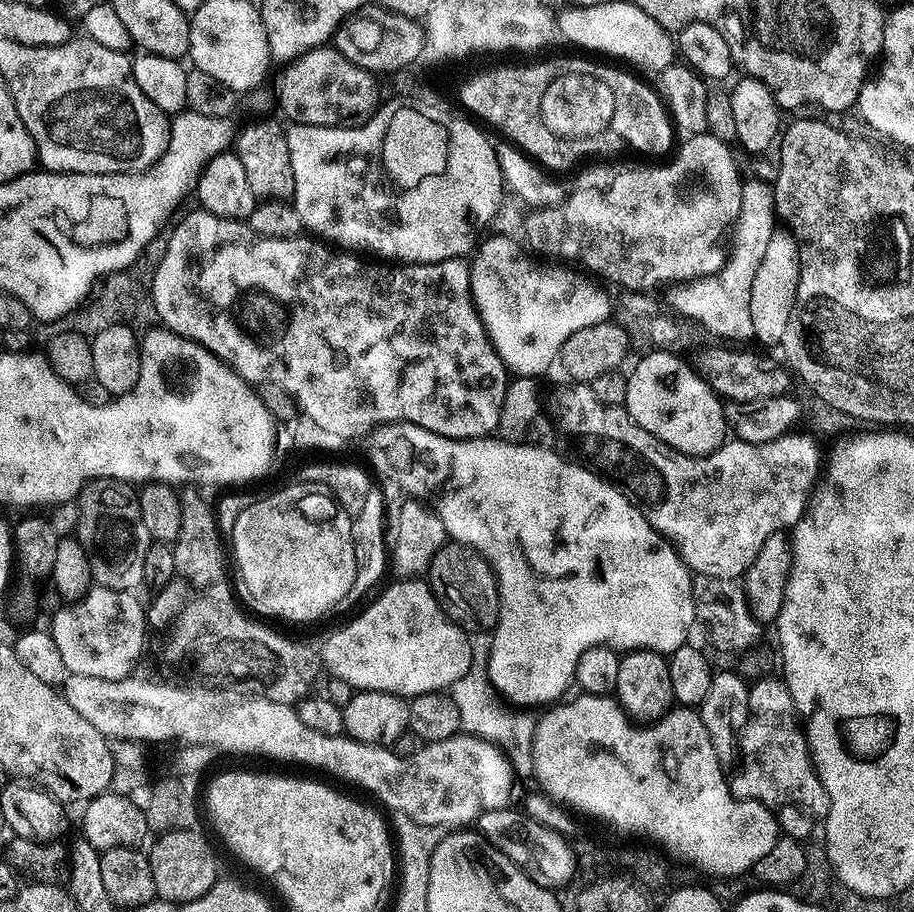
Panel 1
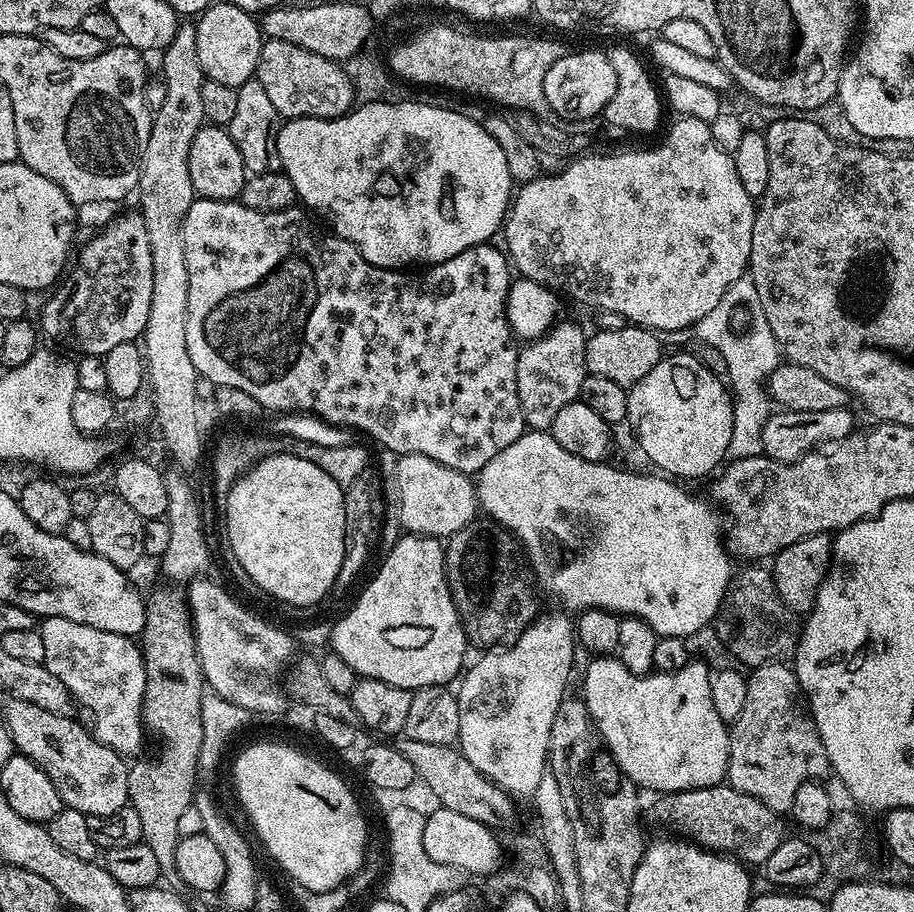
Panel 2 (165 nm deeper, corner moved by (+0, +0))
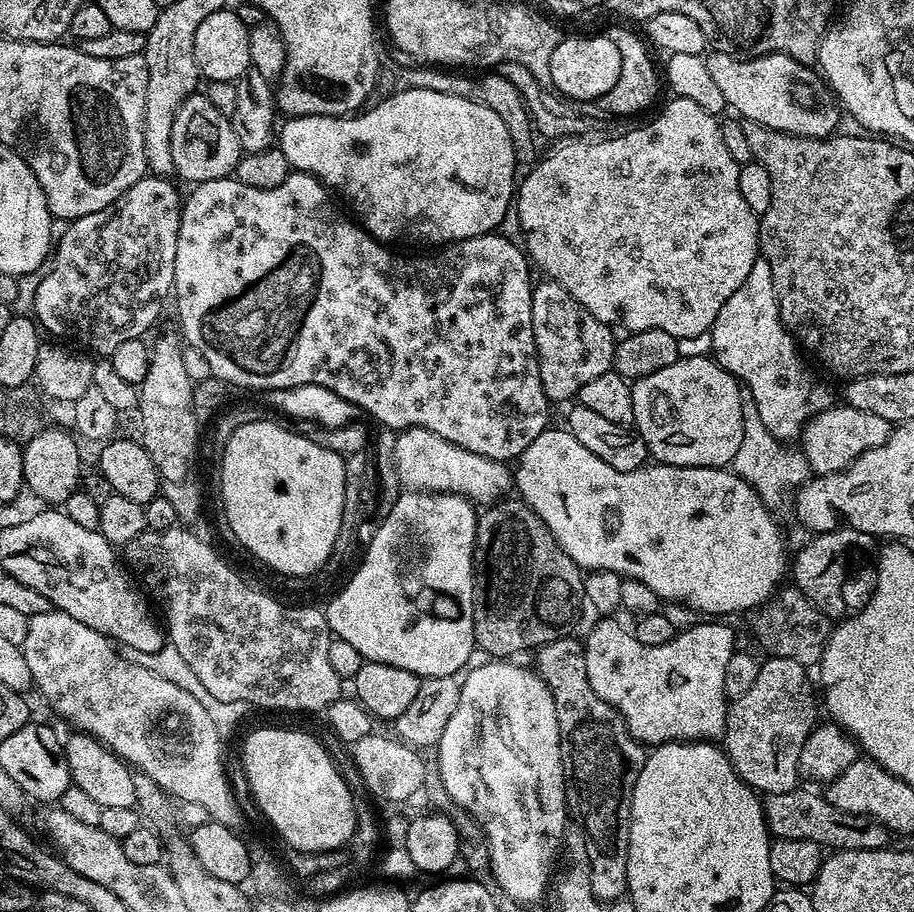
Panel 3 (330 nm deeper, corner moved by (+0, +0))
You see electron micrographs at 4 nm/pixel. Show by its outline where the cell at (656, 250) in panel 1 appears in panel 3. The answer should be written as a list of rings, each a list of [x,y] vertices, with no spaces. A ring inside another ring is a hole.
[[[677,96],[669,99],[669,104],[660,112],[657,120],[644,124],[641,128],[632,128],[613,140],[600,140],[597,144],[580,144],[584,142],[568,142],[557,150],[553,156],[539,161],[531,169],[532,172],[518,184],[514,196],[514,216],[520,219],[520,228],[524,231],[523,247],[533,265],[544,271],[549,280],[558,282],[575,300],[582,302],[594,318],[603,324],[618,323],[626,326],[629,333],[642,330],[666,330],[666,334],[675,336],[681,342],[687,342],[691,336],[711,333],[712,323],[718,318],[718,310],[726,306],[726,298],[746,282],[746,274],[750,274],[750,266],[760,256],[760,221],[757,213],[746,206],[746,198],[742,198],[742,190],[738,190],[738,174],[740,165],[730,158],[730,150],[726,150],[726,142],[722,142],[720,120],[710,115],[702,106],[690,102],[690,98]]]

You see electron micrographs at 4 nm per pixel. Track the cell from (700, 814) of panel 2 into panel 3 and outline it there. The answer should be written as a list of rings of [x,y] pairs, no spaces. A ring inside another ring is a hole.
[[[797,786],[791,792],[770,792],[763,797],[764,823],[775,839],[802,838],[806,842],[818,842],[825,850],[878,850],[889,847],[894,834],[882,822],[868,816],[842,810],[829,802],[827,795]]]

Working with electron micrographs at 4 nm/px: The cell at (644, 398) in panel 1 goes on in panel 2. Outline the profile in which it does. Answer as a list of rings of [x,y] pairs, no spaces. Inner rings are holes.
[[[676,352],[673,356],[665,355],[654,366],[654,370],[646,374],[646,378],[642,378],[634,387],[628,389],[627,423],[632,424],[633,430],[636,431],[636,440],[640,443],[641,450],[648,455],[650,463],[657,464],[660,467],[657,469],[669,477],[688,481],[696,480],[699,476],[711,477],[725,463],[734,418],[732,397],[725,381],[706,370],[706,366],[702,366],[702,362],[698,362],[696,356],[684,352]]]

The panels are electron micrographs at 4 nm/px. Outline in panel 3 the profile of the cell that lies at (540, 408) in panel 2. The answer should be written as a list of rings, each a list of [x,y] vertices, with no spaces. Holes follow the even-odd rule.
[[[547,278],[541,279],[541,281],[541,284],[537,283],[532,289],[532,329],[534,330],[534,346],[536,347],[542,390],[549,402],[568,399],[571,401],[573,398],[579,397],[582,386],[586,386],[586,382],[598,378],[598,374],[606,374],[610,371],[616,344],[611,338],[609,325],[594,318],[594,314],[590,314],[590,310],[586,310],[586,306],[582,306],[582,302],[575,300],[561,284]]]

